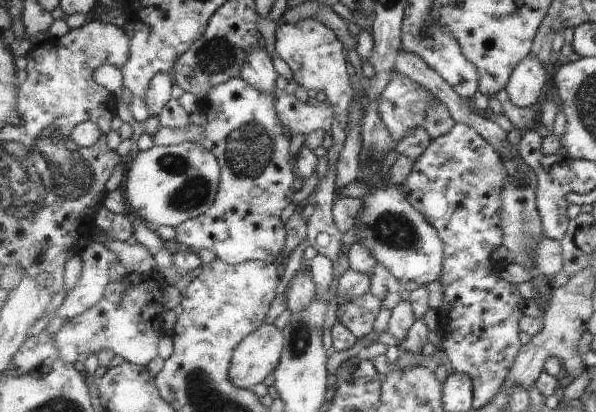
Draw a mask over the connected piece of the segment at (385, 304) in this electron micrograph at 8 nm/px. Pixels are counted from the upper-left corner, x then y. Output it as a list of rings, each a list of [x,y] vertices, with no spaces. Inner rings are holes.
[[[377,261],[372,273],[370,291],[379,298],[383,308],[395,309],[403,301],[402,284],[383,263]]]

